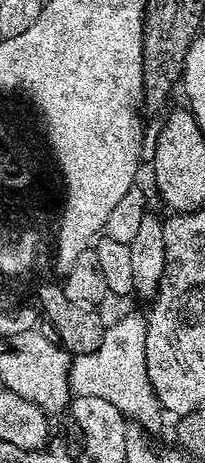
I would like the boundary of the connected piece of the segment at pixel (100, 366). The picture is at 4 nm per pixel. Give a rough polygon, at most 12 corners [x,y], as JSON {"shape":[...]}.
{"shape":[[124,315],[71,360],[73,396],[102,397],[149,436],[150,385],[145,316]]}

